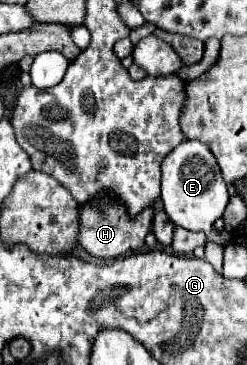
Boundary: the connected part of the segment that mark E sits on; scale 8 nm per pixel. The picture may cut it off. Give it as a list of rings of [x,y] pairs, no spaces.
[[[185,139],[161,163],[161,201],[169,219],[183,229],[213,235],[213,223],[223,215],[229,195],[215,155],[205,143]]]

